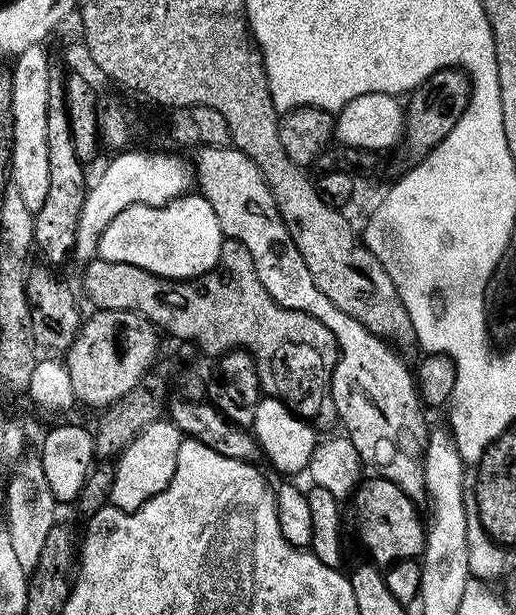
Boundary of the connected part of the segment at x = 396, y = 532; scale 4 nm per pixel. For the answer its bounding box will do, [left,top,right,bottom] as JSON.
[352,475,427,567]

